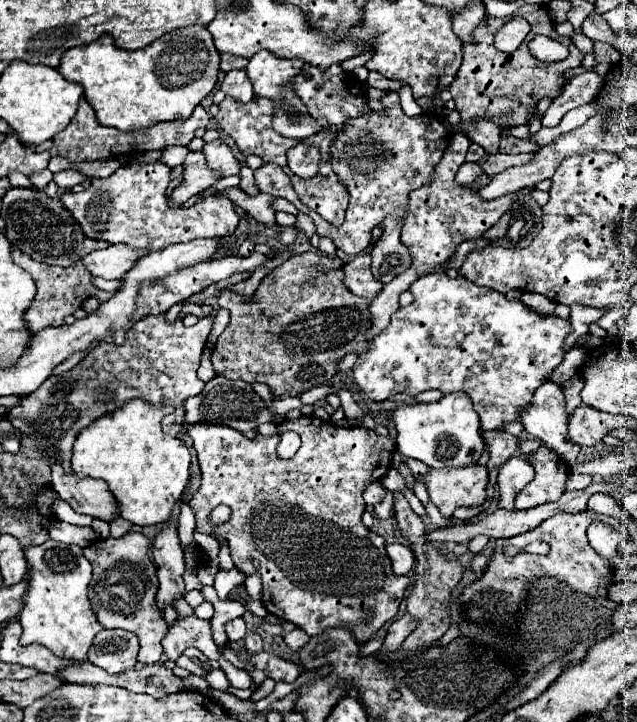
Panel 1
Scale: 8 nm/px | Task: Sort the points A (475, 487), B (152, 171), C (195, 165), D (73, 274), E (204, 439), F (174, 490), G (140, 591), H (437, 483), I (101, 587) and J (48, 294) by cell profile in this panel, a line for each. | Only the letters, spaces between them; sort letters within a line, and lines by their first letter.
A H
B
C
D J
E
F
G I

